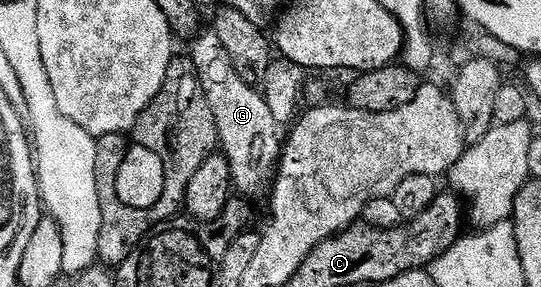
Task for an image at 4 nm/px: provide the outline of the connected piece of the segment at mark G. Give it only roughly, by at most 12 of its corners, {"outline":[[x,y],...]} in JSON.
{"outline":[[211,28],[190,57],[233,187],[267,195],[282,123]]}

